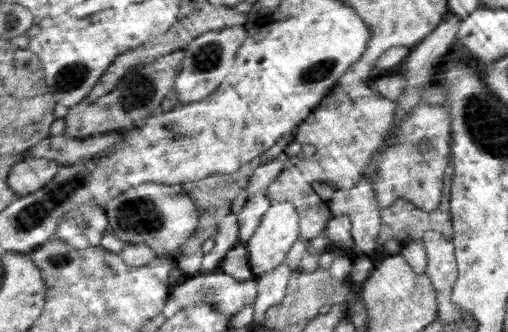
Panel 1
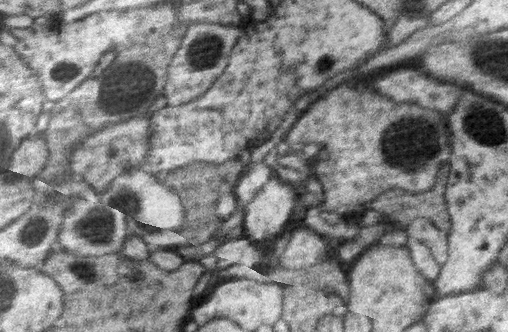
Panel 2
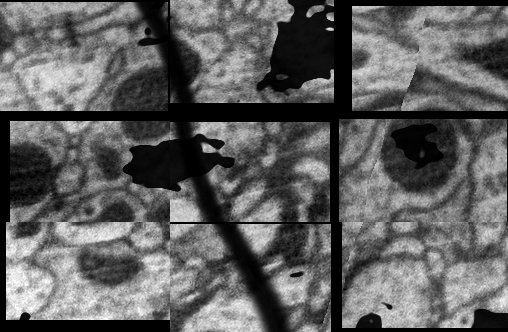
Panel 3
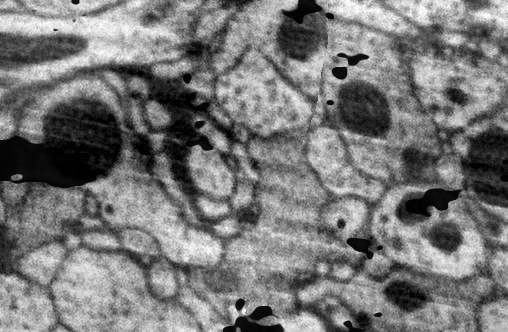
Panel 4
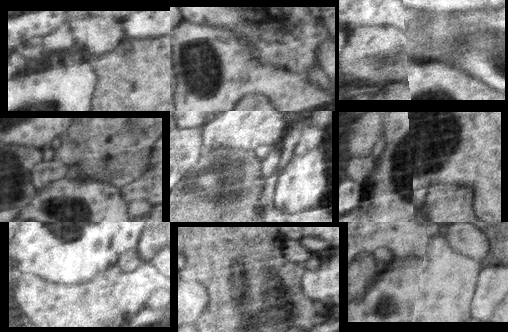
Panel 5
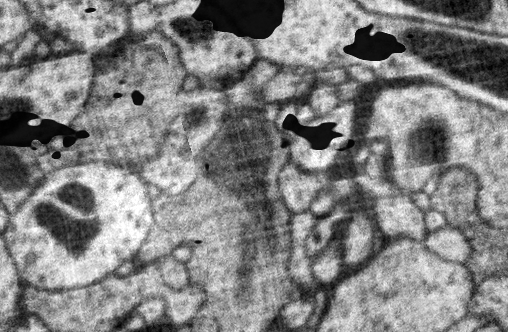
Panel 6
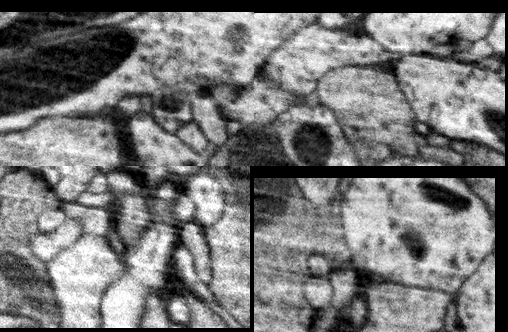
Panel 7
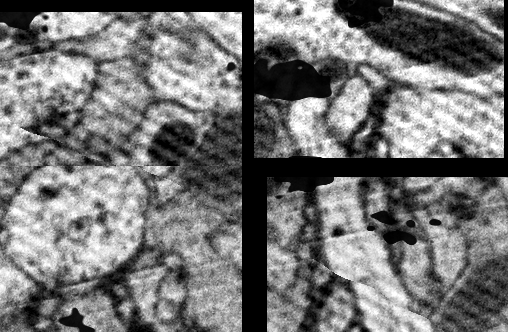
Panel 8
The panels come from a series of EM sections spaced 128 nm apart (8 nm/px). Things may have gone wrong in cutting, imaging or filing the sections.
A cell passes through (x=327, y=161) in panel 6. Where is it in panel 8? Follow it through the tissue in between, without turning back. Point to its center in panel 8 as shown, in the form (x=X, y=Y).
(x=347, y=111)

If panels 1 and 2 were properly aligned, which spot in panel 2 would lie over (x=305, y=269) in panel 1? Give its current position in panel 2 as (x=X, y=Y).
(x=293, y=260)

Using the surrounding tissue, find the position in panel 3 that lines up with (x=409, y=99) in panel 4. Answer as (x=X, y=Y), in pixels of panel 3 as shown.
(x=98, y=98)

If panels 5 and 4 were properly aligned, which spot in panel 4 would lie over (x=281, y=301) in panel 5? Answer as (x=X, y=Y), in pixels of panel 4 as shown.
(x=234, y=273)

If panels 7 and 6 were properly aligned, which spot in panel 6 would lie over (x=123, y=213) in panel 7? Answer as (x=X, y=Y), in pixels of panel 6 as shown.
(x=376, y=206)

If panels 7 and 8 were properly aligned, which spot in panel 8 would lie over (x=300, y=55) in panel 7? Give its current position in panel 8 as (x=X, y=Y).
(x=180, y=44)

